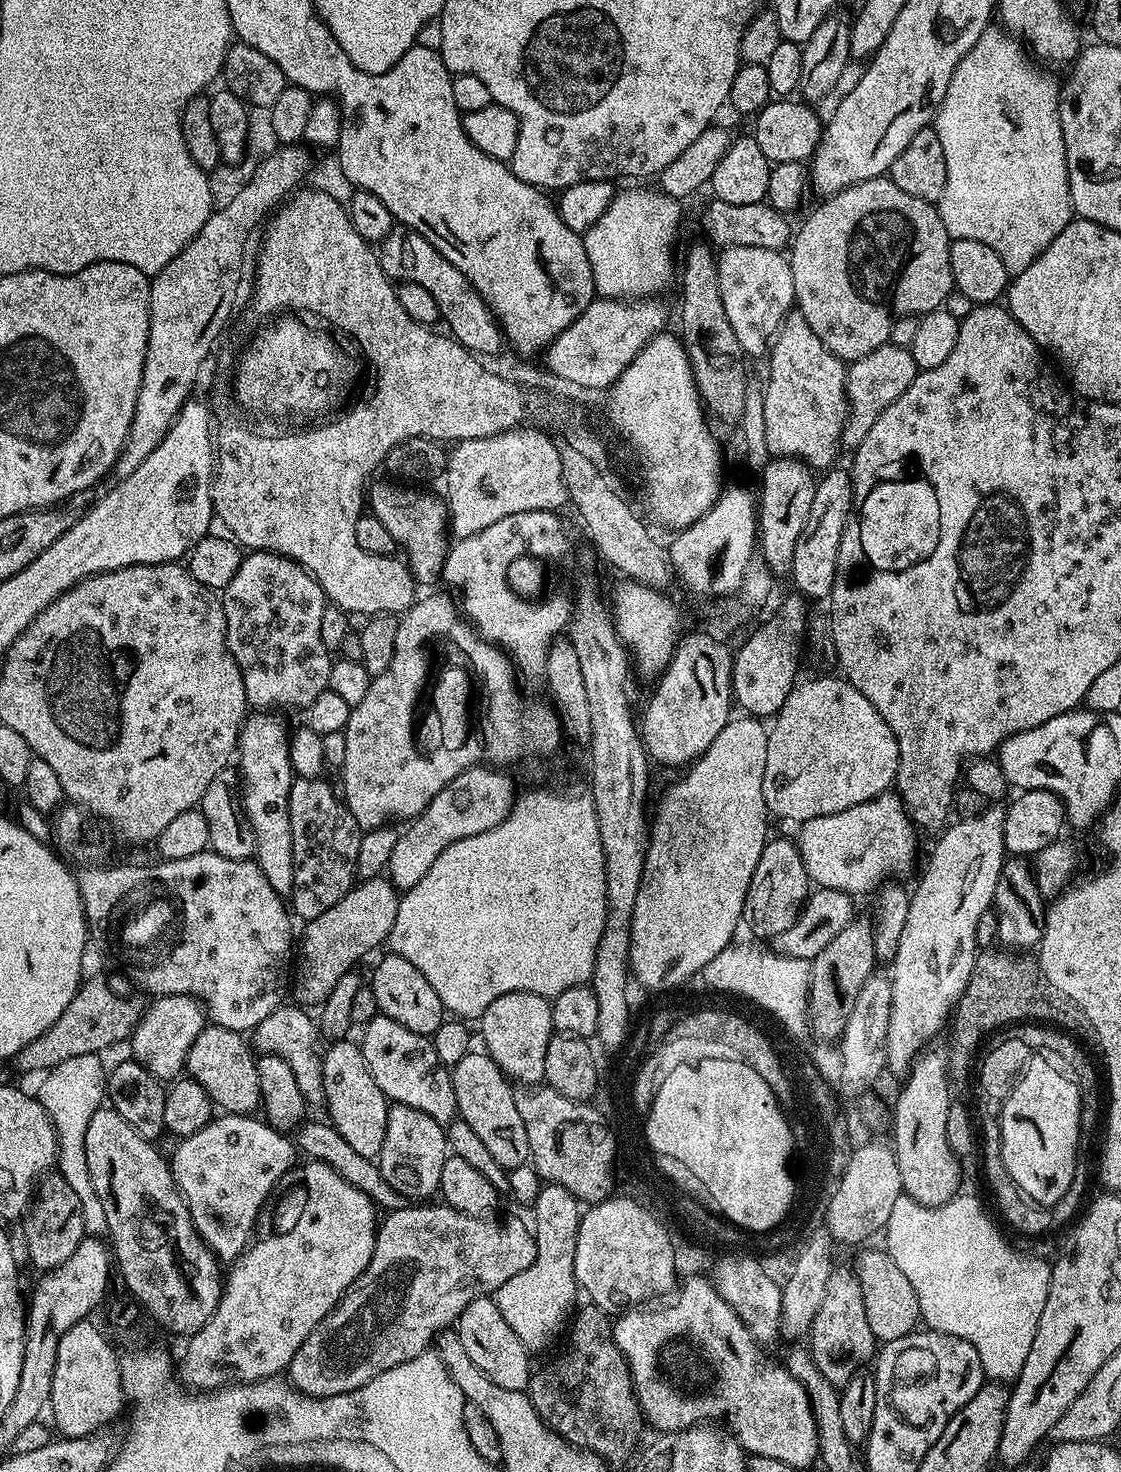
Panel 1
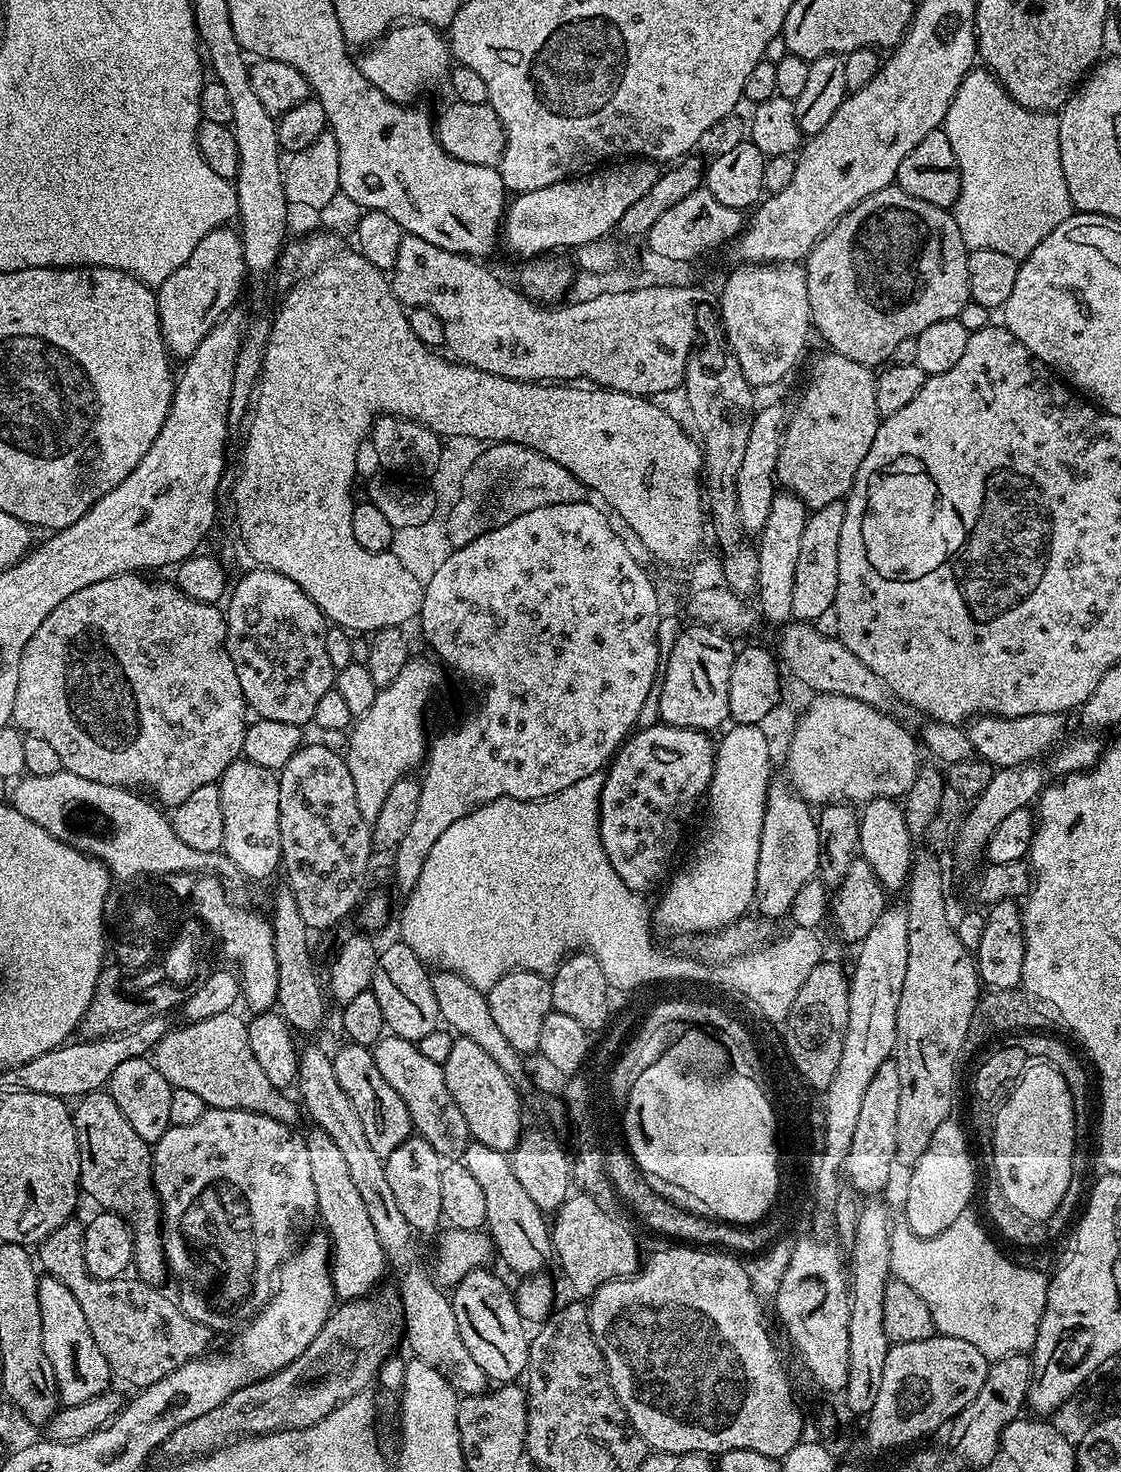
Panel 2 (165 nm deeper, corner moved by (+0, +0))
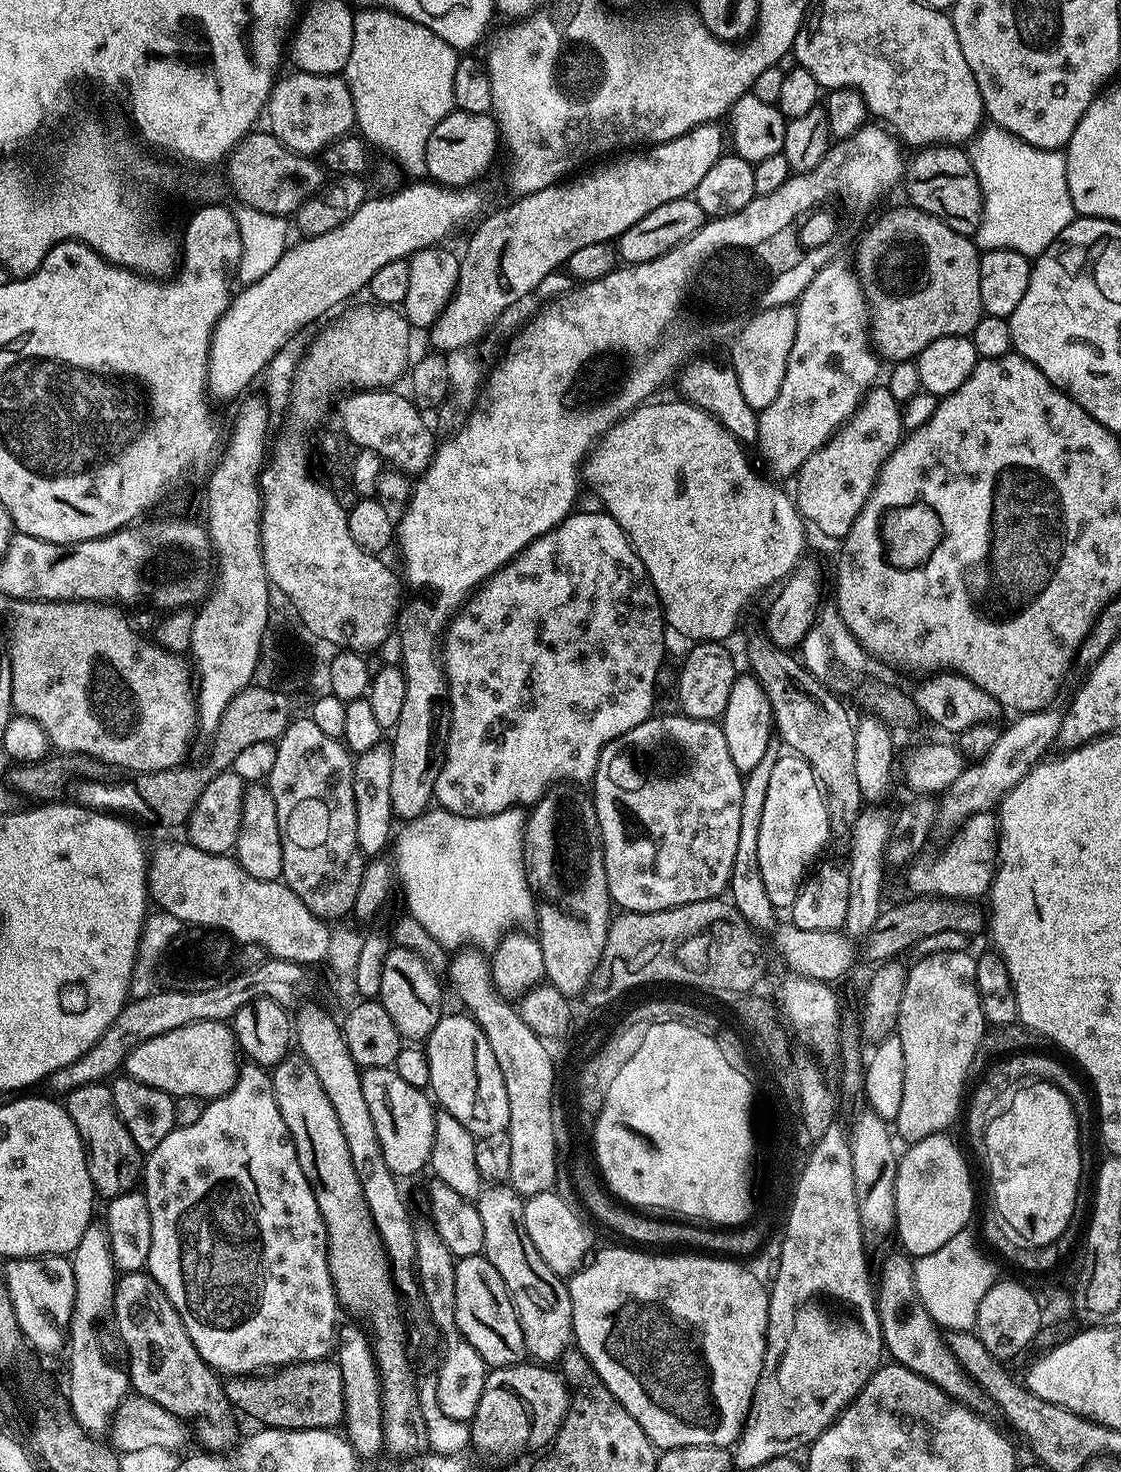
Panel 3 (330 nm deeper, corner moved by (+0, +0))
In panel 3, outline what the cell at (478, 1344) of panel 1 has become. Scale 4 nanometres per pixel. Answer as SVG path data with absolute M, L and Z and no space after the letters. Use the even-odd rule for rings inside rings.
M481 1254L462 1256L456 1261L456 1325L474 1350L481 1355L489 1369L505 1368L521 1363L525 1359L524 1335L516 1317L516 1308L512 1305L510 1294L502 1282L502 1274Z

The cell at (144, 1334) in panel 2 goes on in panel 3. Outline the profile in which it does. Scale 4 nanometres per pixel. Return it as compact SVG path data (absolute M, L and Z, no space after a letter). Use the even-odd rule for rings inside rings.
M335 1359L285 1364L267 1374L236 1374L223 1381L225 1394L237 1413L245 1412L265 1428L335 1429L344 1418L344 1383Z

